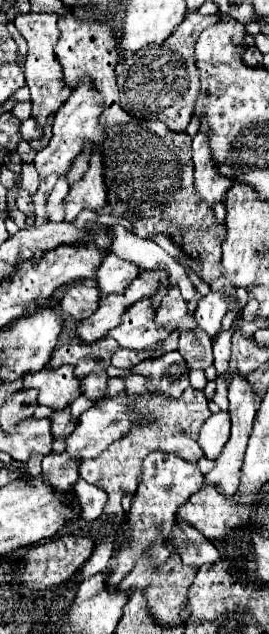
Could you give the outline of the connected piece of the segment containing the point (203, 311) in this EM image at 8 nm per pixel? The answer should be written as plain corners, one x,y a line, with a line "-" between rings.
208,292
206,296
200,298
198,308
196,308
196,322
202,330
206,330
210,336
216,336
220,330
220,322
228,310
228,304
224,302
224,292

